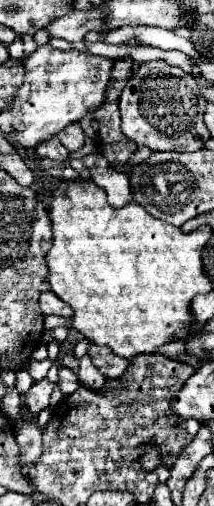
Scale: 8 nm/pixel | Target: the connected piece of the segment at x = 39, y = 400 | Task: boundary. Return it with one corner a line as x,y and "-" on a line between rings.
41,380
41,382
35,382
31,386
31,390
27,392
27,408
33,412
33,414
39,414
43,408
49,406
49,396
53,392
53,384
49,380

